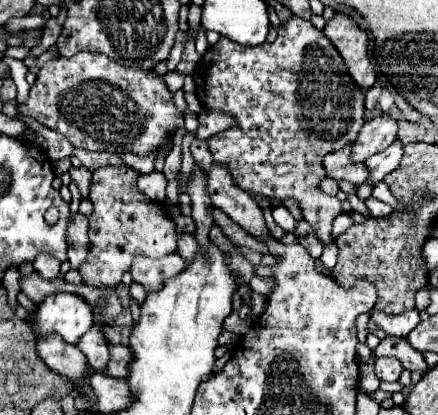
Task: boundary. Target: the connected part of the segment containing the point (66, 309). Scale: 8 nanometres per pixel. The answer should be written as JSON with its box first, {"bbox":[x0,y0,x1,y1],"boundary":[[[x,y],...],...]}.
{"bbox":[34,294,92,344],"boundary":[[[52,294],[48,296],[34,314],[34,332],[44,338],[60,334],[64,342],[78,344],[80,336],[92,326],[90,306],[76,294]]]}

